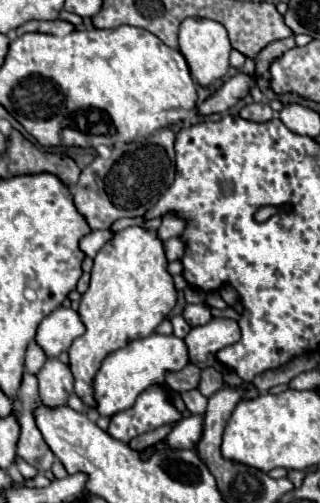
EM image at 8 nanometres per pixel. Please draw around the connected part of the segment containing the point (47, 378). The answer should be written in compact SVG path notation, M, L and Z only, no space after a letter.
M48 358L36 376L40 384L42 404L46 406L66 404L74 386L74 378L66 364L62 364L58 358Z

